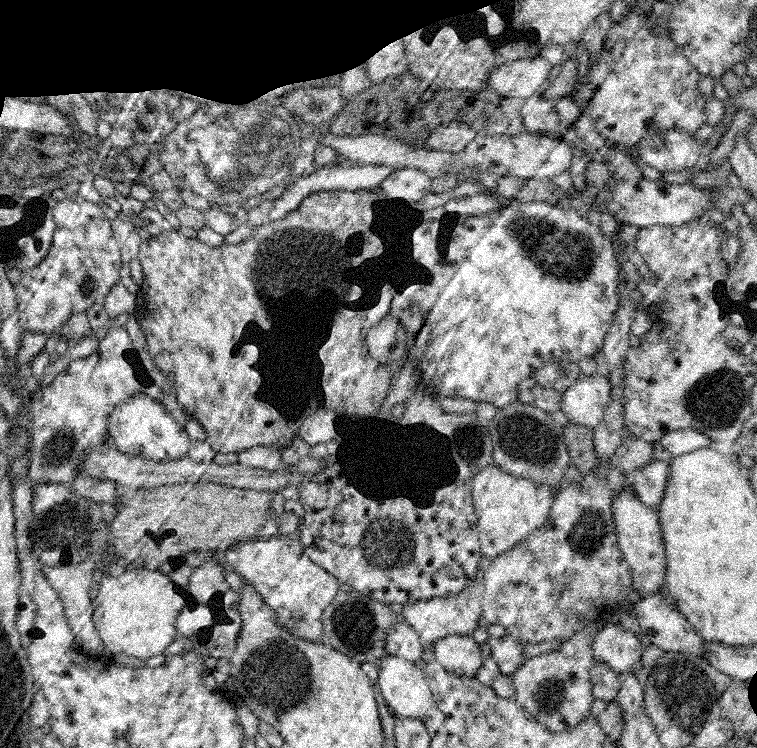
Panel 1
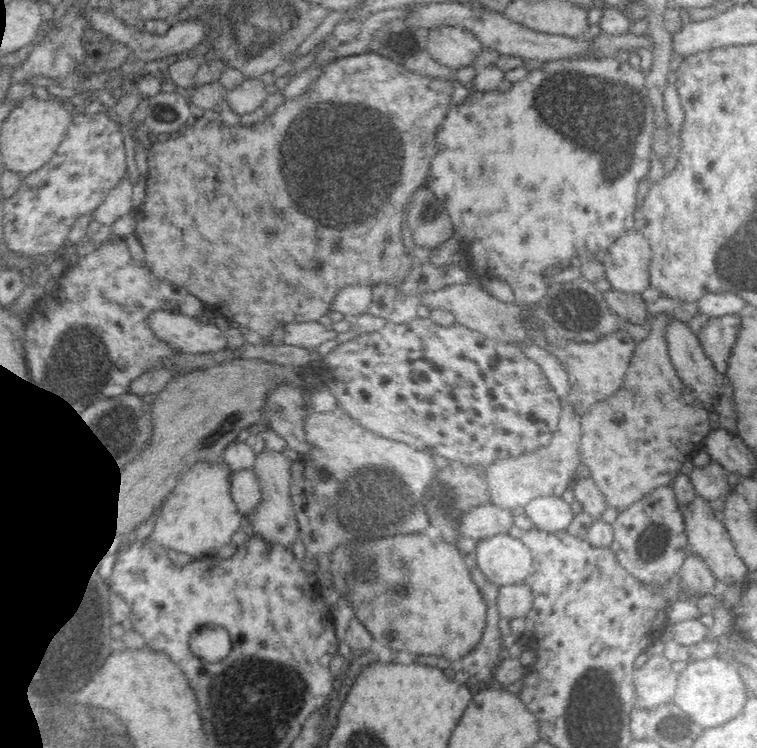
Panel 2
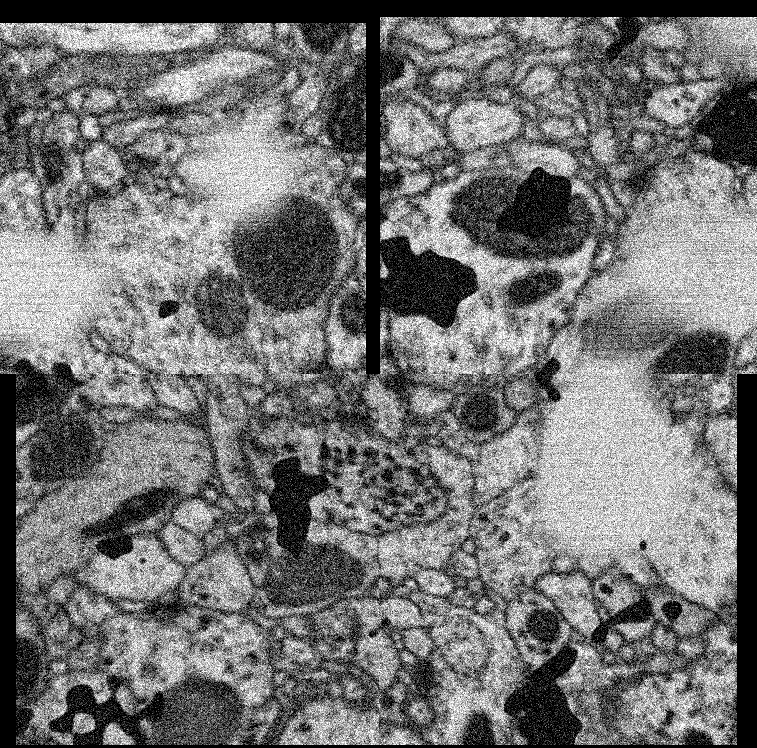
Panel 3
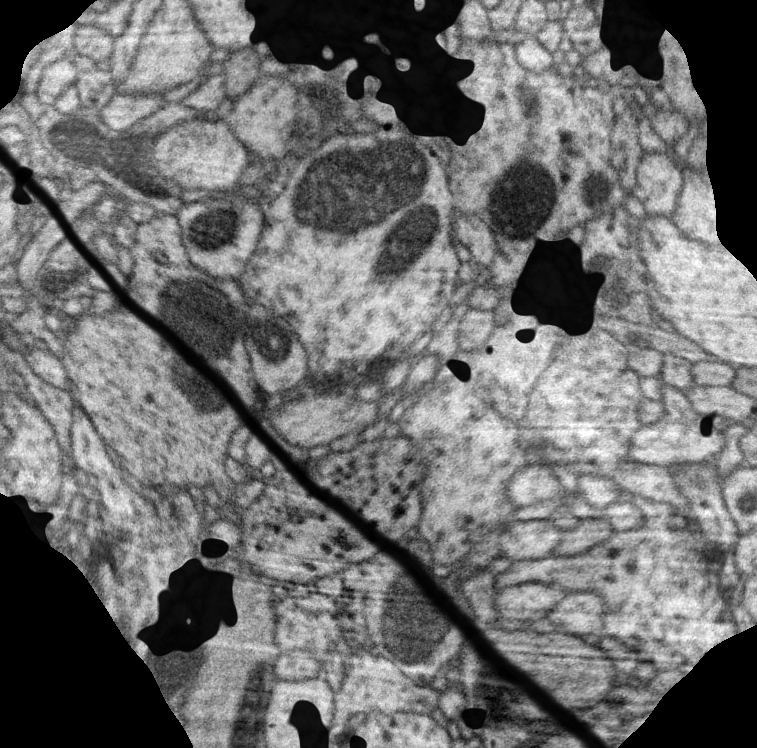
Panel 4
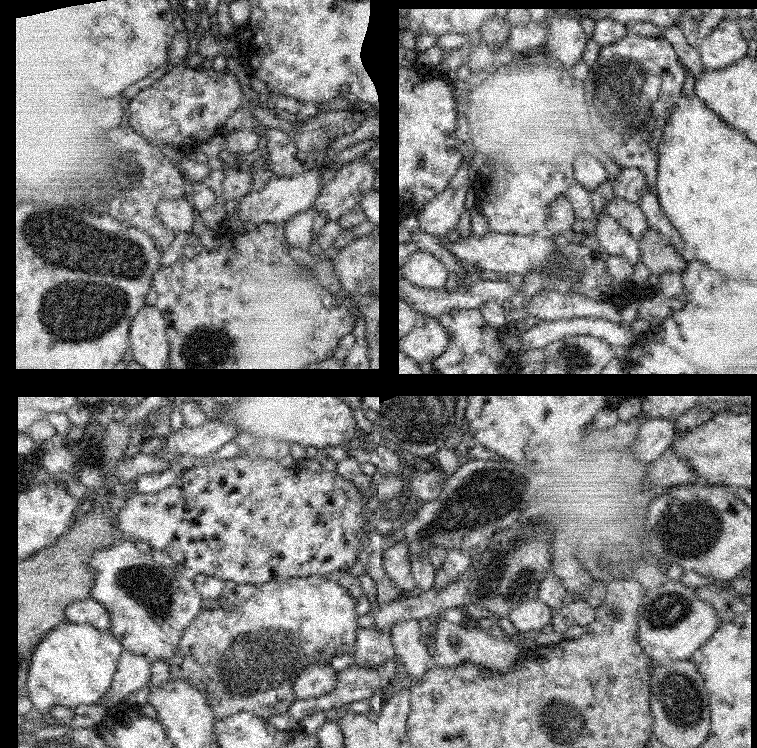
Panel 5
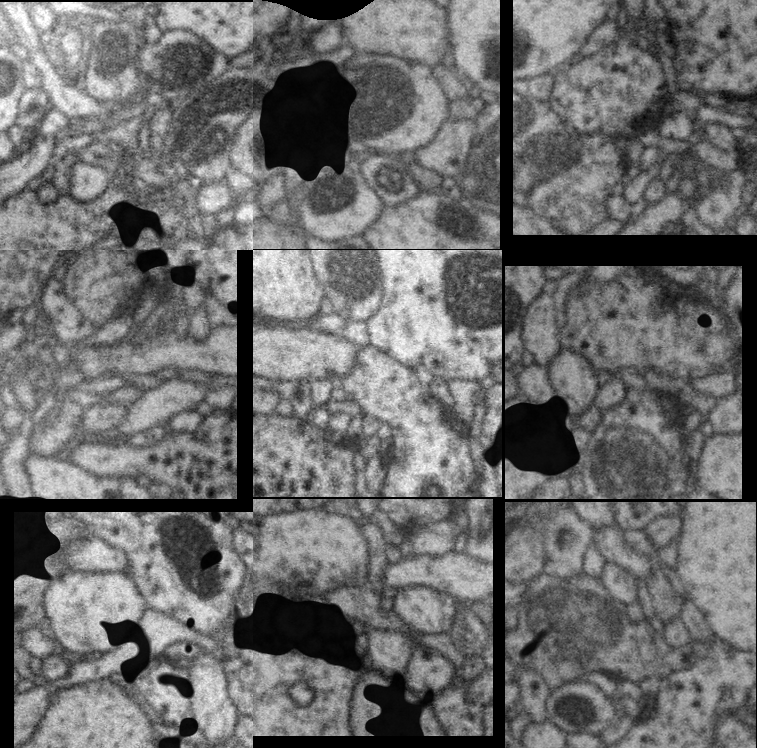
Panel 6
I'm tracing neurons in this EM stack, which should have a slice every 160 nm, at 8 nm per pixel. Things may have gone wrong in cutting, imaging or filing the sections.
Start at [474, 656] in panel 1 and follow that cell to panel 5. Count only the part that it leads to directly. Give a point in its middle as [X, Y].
[423, 269]

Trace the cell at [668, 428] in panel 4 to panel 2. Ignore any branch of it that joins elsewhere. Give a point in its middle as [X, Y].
[708, 536]

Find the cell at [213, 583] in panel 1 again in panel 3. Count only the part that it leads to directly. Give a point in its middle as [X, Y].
[220, 584]

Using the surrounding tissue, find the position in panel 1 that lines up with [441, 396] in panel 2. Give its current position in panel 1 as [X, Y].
[365, 528]

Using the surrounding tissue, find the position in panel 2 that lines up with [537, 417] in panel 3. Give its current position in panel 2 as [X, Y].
[627, 321]

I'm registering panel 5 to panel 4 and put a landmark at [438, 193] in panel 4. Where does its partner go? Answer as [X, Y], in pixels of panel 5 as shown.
[153, 292]

